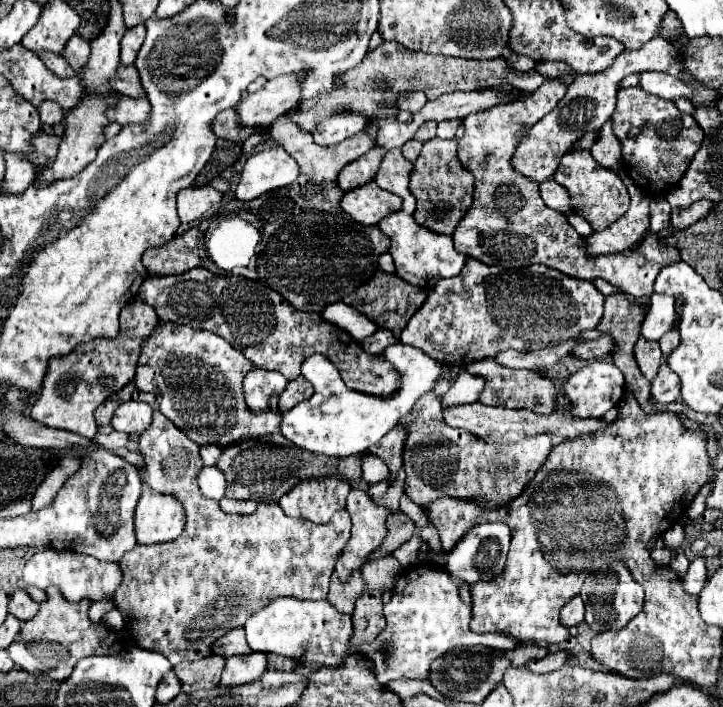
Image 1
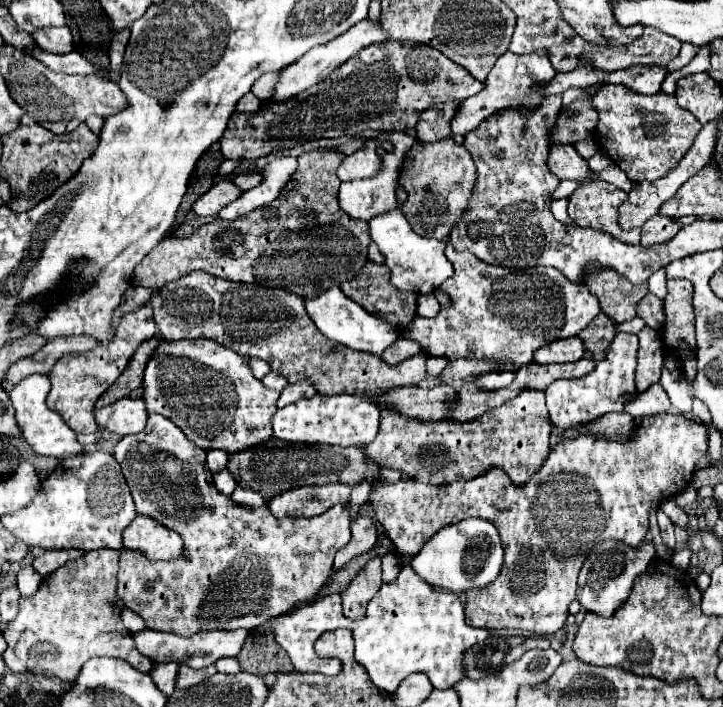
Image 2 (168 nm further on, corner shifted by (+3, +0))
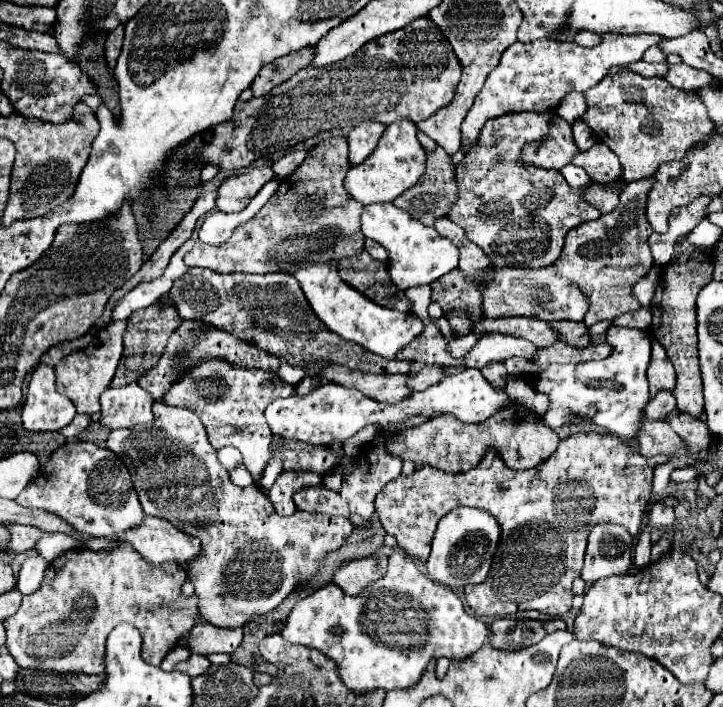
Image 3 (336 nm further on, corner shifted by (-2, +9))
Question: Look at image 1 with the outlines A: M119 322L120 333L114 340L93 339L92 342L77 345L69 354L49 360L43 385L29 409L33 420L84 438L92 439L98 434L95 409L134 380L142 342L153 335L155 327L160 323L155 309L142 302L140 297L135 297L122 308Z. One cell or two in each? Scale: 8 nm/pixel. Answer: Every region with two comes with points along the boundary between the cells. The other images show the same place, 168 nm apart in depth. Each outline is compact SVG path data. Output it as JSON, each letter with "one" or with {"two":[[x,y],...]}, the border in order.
{"A":"one"}

